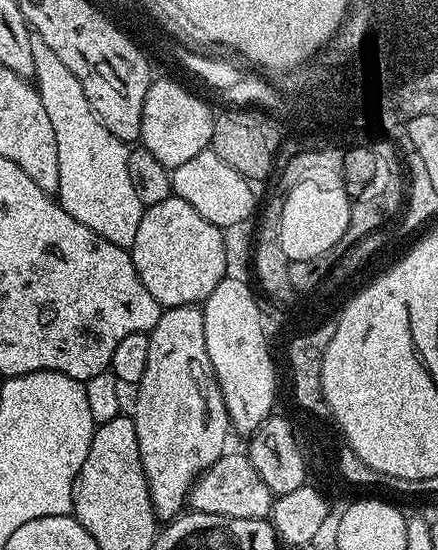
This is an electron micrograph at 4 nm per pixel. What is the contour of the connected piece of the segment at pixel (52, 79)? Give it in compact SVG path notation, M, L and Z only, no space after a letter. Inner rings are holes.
M35 31L30 35L30 51L34 55L34 71L36 72L34 84L40 98L42 107L46 107L46 115L50 115L50 124L54 127L54 139L58 139L58 175L60 176L60 188L58 200L60 206L78 223L90 227L102 239L114 243L118 247L131 250L134 243L134 235L138 235L138 223L142 219L146 206L138 199L134 192L134 186L130 184L130 167L128 166L129 146L119 141L98 119L98 115L90 107L86 99L86 91L82 91L82 83L74 79L74 71L50 51L46 39L42 39Z

